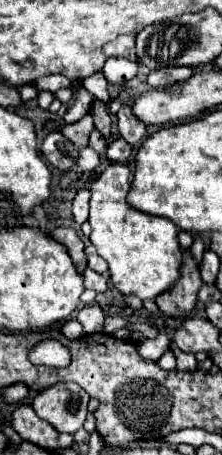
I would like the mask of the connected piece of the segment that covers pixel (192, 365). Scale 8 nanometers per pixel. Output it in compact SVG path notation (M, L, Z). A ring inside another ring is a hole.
M170 339L170 347L173 350L175 356L176 356L176 368L179 371L195 371L198 368L198 363L195 359L194 354L191 353L184 353L181 350L179 350L175 344L174 339Z

